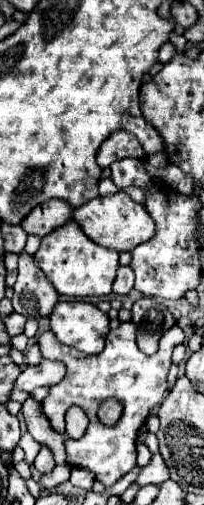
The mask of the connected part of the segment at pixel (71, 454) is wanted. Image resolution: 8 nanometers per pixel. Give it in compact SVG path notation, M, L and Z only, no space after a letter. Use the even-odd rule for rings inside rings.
M133 321L121 323L117 329L111 329L107 335L107 345L99 355L85 355L69 345L63 345L51 331L45 331L37 345L41 355L51 361L63 361L67 373L61 383L53 385L43 399L43 413L51 421L51 427L57 433L65 433L65 413L69 407L77 405L89 417L89 427L81 439L67 439L67 463L73 467L87 467L95 473L97 481L105 487L111 487L117 479L129 473L135 467L135 441L141 425L149 417L151 409L163 401L167 393L167 371L171 367L171 353L177 343L183 343L185 335L175 325L165 331L159 339L159 351L155 355L145 355L135 341L135 325ZM117 397L123 401L123 415L115 427L105 427L97 419L97 407L107 399Z

